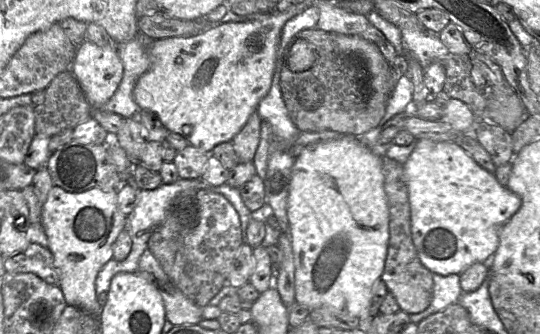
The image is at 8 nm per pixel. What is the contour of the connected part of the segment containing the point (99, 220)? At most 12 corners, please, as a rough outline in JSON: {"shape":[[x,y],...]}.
{"shape":[[53,186],[40,223],[67,305],[95,279],[126,227],[117,190]]}

